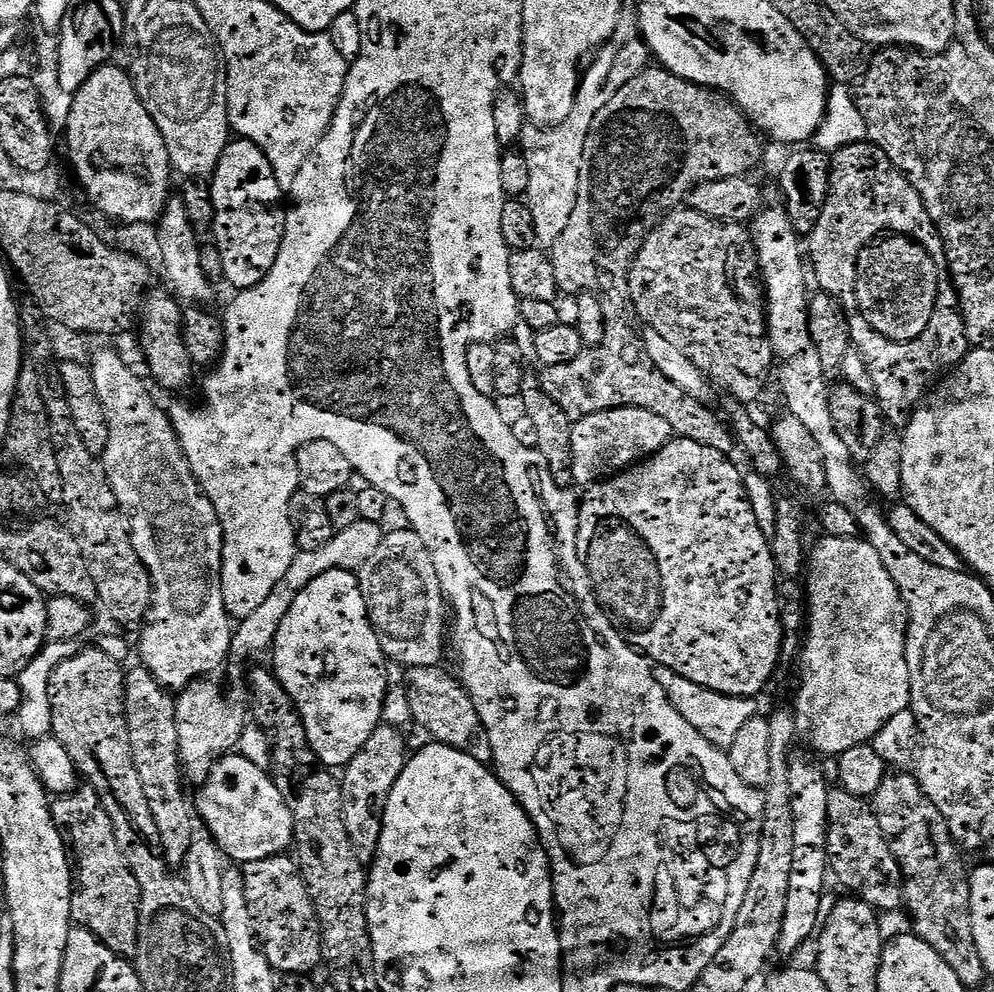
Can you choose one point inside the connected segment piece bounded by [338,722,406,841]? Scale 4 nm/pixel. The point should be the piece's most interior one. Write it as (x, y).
(368, 778)

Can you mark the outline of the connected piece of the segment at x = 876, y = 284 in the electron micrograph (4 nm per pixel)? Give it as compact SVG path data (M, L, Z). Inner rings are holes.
M892 234L877 241L873 247L876 256L872 262L870 282L864 288L861 304L866 308L868 318L874 324L874 331L886 335L887 339L904 341L920 338L928 332L934 321L932 300L934 300L934 281L940 278L940 270L932 270L936 263L920 245L904 234Z

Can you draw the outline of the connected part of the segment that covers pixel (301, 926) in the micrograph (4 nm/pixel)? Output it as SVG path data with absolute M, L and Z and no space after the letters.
M288 854L262 858L258 862L243 865L242 871L248 903L247 915L273 972L308 974L313 971L311 968L321 967L320 919L316 916L316 907L295 859Z

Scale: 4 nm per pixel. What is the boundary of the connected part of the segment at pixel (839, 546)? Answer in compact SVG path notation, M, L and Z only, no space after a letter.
M821 535L821 540L816 545L811 545L810 548L810 559L806 564L806 609L808 608L808 621L806 621L806 628L812 631L812 648L803 648L808 652L808 672L812 672L814 677L808 680L808 683L799 681L798 691L795 693L794 698L800 701L800 705L794 708L794 715L796 715L796 728L801 732L802 735L808 739L807 747L812 752L819 754L821 757L840 757L844 751L850 750L851 747L856 747L859 744L867 744L872 742L875 736L883 728L883 724L890 721L894 715L898 714L899 711L906 711L910 708L912 703L912 679L910 678L910 666L908 665L908 659L904 653L906 647L906 637L908 635L908 608L904 604L904 599L900 597L898 586L894 584L894 579L890 578L890 574L886 572L886 567L883 566L882 558L879 557L878 551L864 538L850 538L850 537L834 537L828 535Z

